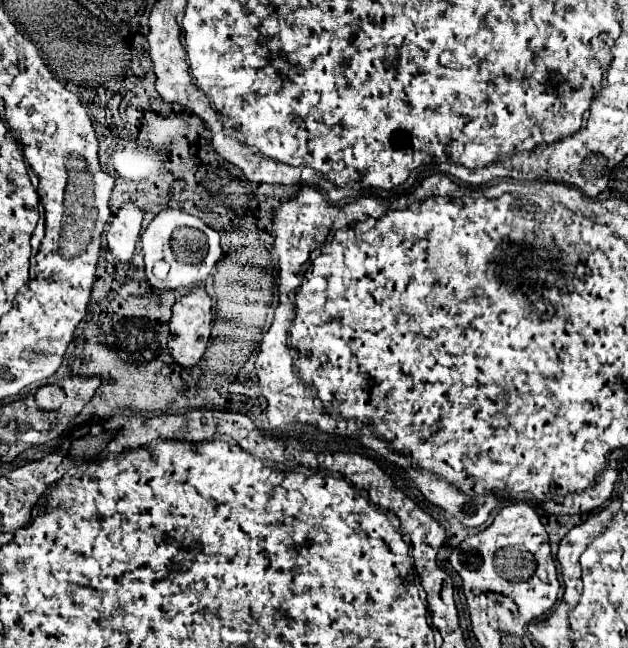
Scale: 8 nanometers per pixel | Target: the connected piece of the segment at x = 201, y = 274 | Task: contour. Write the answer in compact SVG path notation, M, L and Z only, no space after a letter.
M176 209L160 211L152 219L152 223L144 229L140 241L142 241L146 277L150 285L156 289L196 287L208 279L210 271L222 257L220 235L198 217Z

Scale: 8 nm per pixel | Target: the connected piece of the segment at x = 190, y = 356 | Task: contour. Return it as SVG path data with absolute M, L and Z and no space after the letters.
M202 287L192 289L188 295L180 297L174 307L172 307L172 319L170 319L170 335L168 335L168 351L172 359L180 367L194 367L206 347L208 347L208 337L210 337L210 323L212 323L212 301L208 293Z

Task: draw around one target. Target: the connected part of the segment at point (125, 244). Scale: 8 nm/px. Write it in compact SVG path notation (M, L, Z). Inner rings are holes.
M132 203L120 207L108 229L108 249L118 261L128 263L132 259L136 239L140 237L140 223L142 211L138 207L134 207Z

